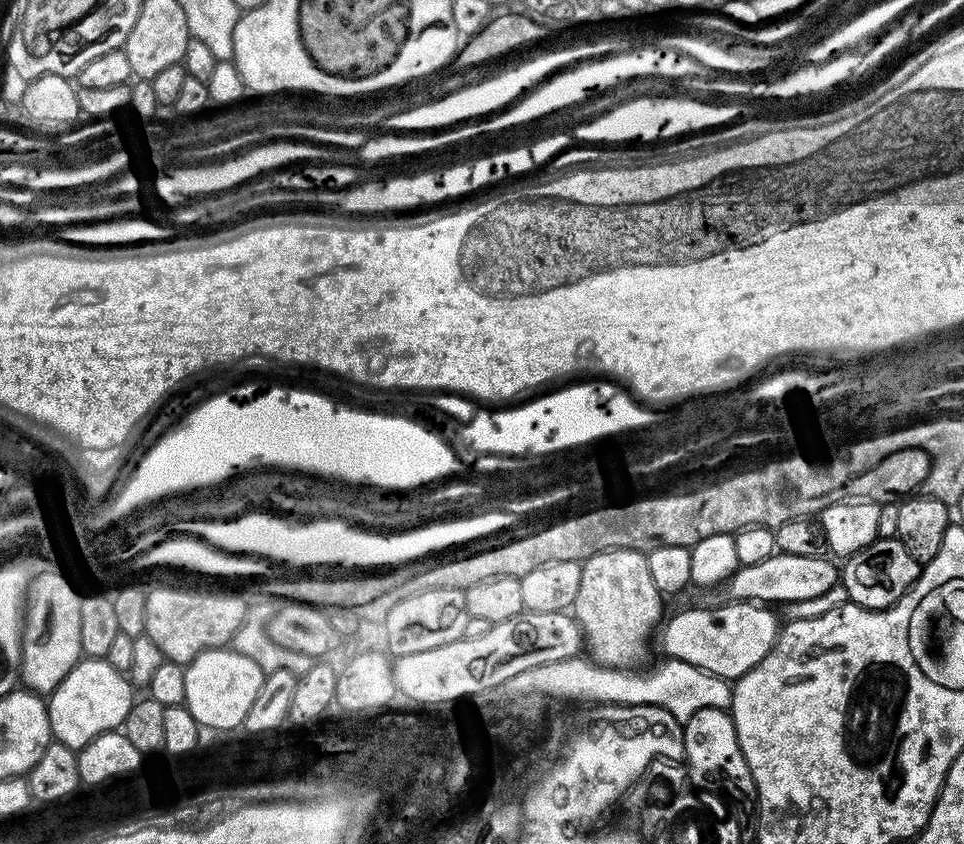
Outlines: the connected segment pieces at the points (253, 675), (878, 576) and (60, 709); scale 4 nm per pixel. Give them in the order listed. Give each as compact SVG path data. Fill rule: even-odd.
M227 647L210 648L206 652L199 652L196 657L185 667L184 673L188 679L188 689L186 690L186 698L184 704L190 710L190 714L200 724L218 724L223 730L236 728L245 723L250 710L261 699L261 688L266 679L266 672L263 672L258 665L255 664L251 655L244 655L239 650L231 650L228 652Z
M877 538L870 546L847 557L842 564L842 585L848 591L849 601L875 612L893 608L916 585L922 571L921 561L916 560L910 550L906 550L901 540L884 539Z
M81 659L70 671L63 673L62 679L64 681L51 689L46 700L48 726L59 743L77 750L85 748L103 732L119 729L126 714L130 714L134 703L133 685L129 677L115 669L107 659Z

